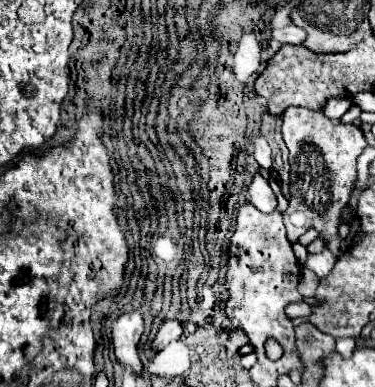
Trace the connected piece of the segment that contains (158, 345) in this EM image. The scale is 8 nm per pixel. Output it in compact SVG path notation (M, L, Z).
M167 319L167 321L161 325L161 329L159 329L159 333L157 333L155 341L153 341L153 347L155 347L157 351L161 351L161 349L165 349L171 341L179 339L181 333L183 333L181 321L177 321L177 319Z

